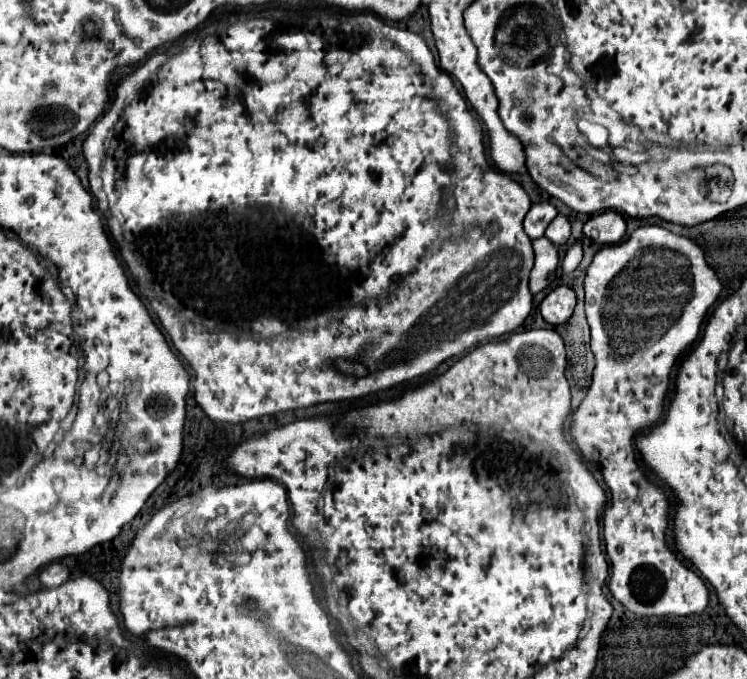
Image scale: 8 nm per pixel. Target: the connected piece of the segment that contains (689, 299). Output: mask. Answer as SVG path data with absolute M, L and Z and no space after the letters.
M644 225L638 227L626 241L606 245L594 255L594 261L586 271L584 289L586 317L592 333L590 349L594 353L596 367L586 397L572 413L570 435L582 457L598 457L596 465L600 465L598 469L612 495L610 505L604 509L602 525L606 555L612 563L608 589L616 601L640 617L702 613L708 605L706 583L694 569L688 569L686 561L680 559L680 555L674 553L664 541L668 525L668 499L660 487L644 477L634 453L634 435L660 419L662 401L670 383L670 371L678 357L684 355L696 341L700 325L708 309L716 303L722 285L696 243L670 233L660 225Z

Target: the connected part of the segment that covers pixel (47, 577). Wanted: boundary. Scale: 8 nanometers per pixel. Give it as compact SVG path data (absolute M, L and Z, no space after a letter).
M52 563L40 569L40 583L44 589L52 589L58 587L60 583L64 583L70 577L68 567L64 567L62 563Z

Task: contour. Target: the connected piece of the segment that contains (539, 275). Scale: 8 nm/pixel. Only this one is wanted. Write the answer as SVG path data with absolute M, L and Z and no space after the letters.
M546 237L532 241L532 245L534 245L534 253L536 253L536 263L534 263L534 269L530 273L530 291L540 293L556 279L558 249Z

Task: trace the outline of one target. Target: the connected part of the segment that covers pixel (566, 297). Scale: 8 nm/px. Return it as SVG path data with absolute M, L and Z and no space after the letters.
M560 285L544 297L540 305L540 313L546 323L556 327L556 325L566 323L572 317L574 307L576 307L576 293L570 287Z

